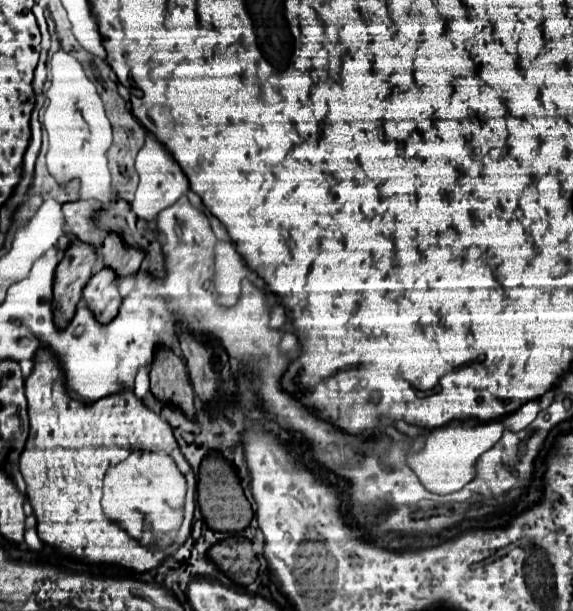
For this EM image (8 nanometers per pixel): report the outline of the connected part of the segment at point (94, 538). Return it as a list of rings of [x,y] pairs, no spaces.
[[[47,350],[37,352],[33,372],[25,382],[25,394],[31,430],[19,468],[27,484],[27,498],[33,506],[37,534],[43,544],[73,554],[69,558],[83,560],[85,564],[115,564],[133,572],[143,572],[139,568],[139,542],[109,520],[101,508],[103,476],[107,468],[123,462],[135,450],[173,456],[179,472],[185,476],[185,518],[173,546],[181,546],[187,540],[195,510],[195,474],[179,452],[171,426],[159,414],[137,400],[131,390],[101,398],[95,404],[83,404],[67,392],[63,372],[55,356]]]

